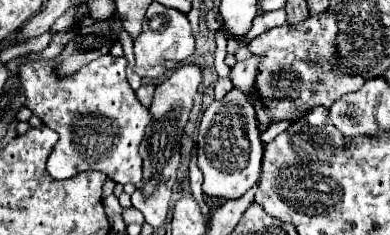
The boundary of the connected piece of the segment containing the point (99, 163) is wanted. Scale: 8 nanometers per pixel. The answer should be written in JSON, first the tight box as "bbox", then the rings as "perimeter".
{"bbox":[18,56,152,184],"perimeter":[[[20,56],[20,66],[18,66],[18,78],[20,78],[20,88],[26,96],[26,108],[38,116],[46,126],[50,126],[54,132],[58,132],[60,140],[56,142],[50,158],[48,158],[48,174],[56,180],[66,180],[78,172],[86,170],[98,170],[104,172],[110,180],[116,184],[138,184],[142,180],[142,158],[138,154],[138,146],[142,142],[144,130],[150,124],[152,116],[148,108],[144,108],[134,90],[130,88],[126,80],[126,58],[116,58],[116,56],[104,56],[98,58],[86,66],[82,66],[78,72],[70,76],[60,76],[56,74],[60,58],[44,60],[44,58],[30,58],[30,56]]]}

